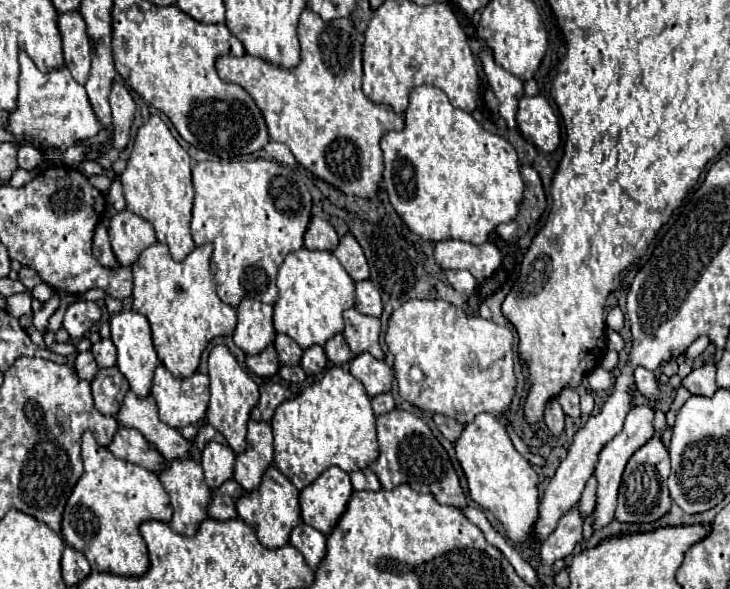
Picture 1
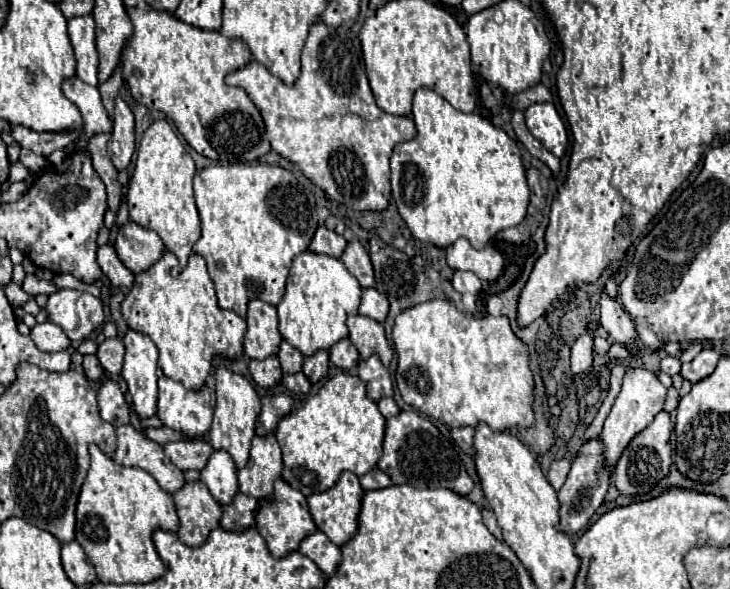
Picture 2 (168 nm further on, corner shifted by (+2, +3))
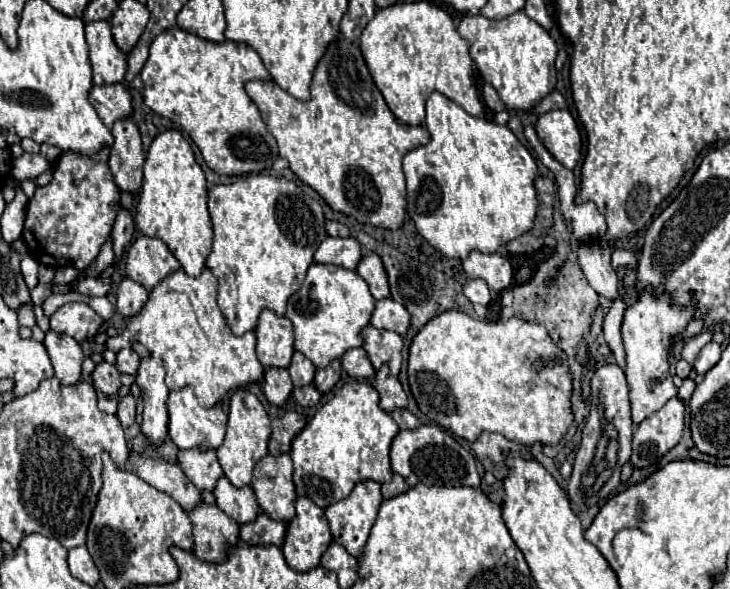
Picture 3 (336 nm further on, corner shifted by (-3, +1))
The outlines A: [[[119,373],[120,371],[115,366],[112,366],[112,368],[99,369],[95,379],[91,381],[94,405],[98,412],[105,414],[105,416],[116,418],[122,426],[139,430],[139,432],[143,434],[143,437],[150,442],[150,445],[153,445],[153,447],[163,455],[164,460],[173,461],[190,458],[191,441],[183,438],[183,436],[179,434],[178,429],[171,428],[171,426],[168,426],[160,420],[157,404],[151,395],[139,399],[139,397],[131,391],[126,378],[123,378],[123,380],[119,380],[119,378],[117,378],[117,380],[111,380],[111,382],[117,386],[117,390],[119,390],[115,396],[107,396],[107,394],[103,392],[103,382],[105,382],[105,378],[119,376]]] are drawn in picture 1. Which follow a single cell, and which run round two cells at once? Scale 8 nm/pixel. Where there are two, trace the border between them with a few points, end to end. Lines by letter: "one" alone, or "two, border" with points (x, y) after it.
A: two, border (129, 388), (118, 410), (117, 419)

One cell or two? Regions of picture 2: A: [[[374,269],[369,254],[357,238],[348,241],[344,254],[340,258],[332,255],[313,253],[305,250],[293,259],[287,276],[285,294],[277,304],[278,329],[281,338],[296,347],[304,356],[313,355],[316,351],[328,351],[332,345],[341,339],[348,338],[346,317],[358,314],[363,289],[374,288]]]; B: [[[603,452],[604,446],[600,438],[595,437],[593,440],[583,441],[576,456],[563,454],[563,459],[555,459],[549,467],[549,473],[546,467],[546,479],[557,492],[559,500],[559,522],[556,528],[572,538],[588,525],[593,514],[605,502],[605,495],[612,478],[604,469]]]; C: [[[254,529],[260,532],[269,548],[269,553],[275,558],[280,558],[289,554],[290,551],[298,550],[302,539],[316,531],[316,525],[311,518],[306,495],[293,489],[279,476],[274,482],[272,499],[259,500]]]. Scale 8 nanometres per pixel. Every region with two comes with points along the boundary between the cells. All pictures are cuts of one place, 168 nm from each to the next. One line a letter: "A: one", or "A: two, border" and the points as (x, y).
A: two, border (340, 258), (342, 264), (355, 277), (362, 289)
B: two, border (572, 457), (568, 474), (557, 492)
C: one

